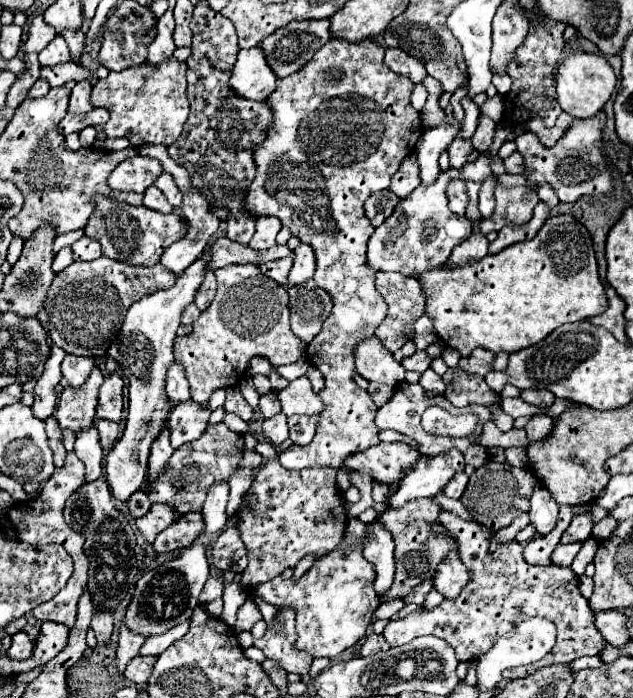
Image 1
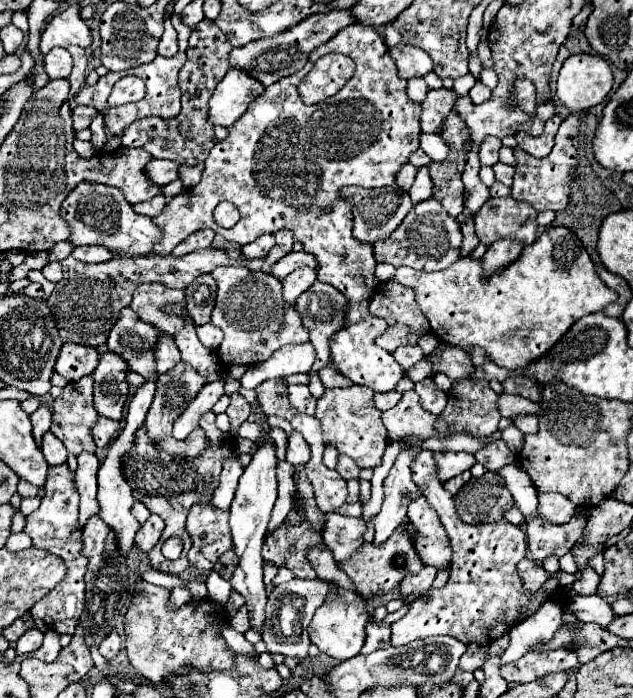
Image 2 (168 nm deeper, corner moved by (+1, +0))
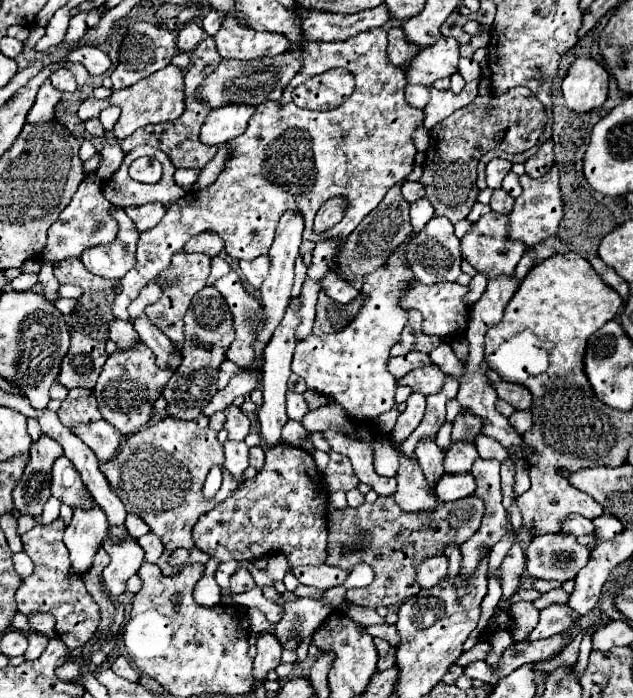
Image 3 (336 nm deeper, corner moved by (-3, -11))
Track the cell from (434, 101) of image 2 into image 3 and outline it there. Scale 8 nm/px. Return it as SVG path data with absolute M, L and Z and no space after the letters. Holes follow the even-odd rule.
M467 82L459 94L453 94L451 90L447 92L435 90L433 86L429 86L429 90L431 90L431 102L425 108L425 128L427 130L433 128L433 124L439 124L447 116L451 116L455 110L465 108L469 102L473 102L477 96L477 82Z

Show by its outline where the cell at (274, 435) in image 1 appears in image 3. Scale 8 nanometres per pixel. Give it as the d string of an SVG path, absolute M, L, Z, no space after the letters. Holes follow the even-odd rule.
M279 442L273 448L265 448L265 464L257 476L243 482L225 502L203 514L195 524L195 532L201 532L201 550L219 562L255 560L283 552L289 566L321 566L327 560L327 500L329 490L313 456L303 448Z

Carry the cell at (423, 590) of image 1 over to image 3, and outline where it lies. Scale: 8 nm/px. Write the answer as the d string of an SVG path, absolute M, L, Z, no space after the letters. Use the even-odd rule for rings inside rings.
M443 554L427 558L417 566L417 578L415 578L417 584L421 588L431 588L433 584L439 584L447 574L447 566L449 566L449 560Z

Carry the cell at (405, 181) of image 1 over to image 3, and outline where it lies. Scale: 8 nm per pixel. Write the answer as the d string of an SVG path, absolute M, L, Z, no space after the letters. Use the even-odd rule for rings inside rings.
M405 182L403 188L401 188L401 192L403 192L403 198L407 202L415 202L415 200L419 200L419 198L425 196L425 188L423 188L421 182Z

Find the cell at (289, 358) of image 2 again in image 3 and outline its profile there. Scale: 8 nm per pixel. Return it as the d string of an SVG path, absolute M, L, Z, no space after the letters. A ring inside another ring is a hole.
M421 198L409 204L411 216L411 234L399 244L385 262L385 272L371 272L363 278L363 296L365 304L349 326L341 332L307 336L297 340L291 371L307 382L307 388L333 398L341 404L355 420L373 422L379 414L389 412L395 406L395 378L387 372L389 350L399 342L401 330L407 324L407 310L399 306L403 294L417 282L409 262L405 260L405 248L413 234L421 232L425 224L435 216L433 206L427 198Z

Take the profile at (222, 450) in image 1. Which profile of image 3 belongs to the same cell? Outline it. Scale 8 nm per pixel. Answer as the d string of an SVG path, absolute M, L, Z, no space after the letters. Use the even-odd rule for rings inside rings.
M199 414L193 420L177 420L167 416L157 424L145 426L125 438L117 456L101 464L101 472L109 480L113 492L121 496L125 510L143 518L151 532L163 540L165 552L157 560L157 566L165 576L173 574L173 568L169 566L169 556L177 548L189 550L189 562L209 560L209 556L205 556L195 546L193 527L201 514L223 502L237 488L231 478L225 478L225 484L215 494L215 498L203 498L205 476L215 464L223 464L223 444L217 440L217 432L209 428L209 418L205 414Z

